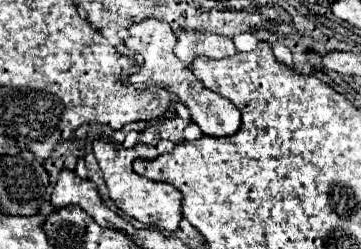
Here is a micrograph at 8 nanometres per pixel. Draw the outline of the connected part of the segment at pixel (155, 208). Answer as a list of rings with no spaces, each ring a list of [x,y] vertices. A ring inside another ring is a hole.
[[[95,142],[93,144],[93,152],[95,158],[101,166],[107,190],[111,194],[111,200],[117,204],[117,208],[121,208],[127,216],[145,222],[147,226],[153,226],[161,232],[175,232],[179,230],[179,222],[181,222],[181,192],[171,186],[171,184],[161,184],[161,182],[151,182],[139,174],[133,172],[131,164],[133,164],[133,152],[153,152],[153,146],[149,144],[137,144],[133,148],[123,148],[117,144],[105,144],[105,142]]]

